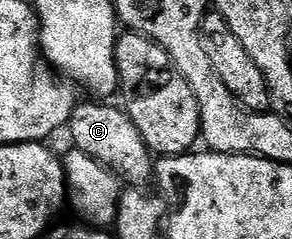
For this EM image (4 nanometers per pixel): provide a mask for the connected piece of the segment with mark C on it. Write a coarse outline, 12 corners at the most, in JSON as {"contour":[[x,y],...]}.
{"contour":[[109,102],[78,103],[72,147],[126,185],[155,160],[135,122]]}

